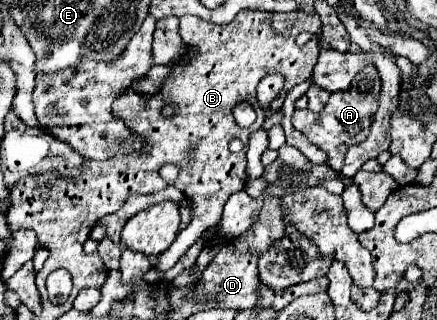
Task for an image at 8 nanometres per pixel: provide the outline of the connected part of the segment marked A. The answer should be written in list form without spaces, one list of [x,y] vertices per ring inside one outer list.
[[[367,64],[363,70],[363,90],[359,88],[349,88],[345,92],[335,92],[331,94],[329,102],[325,104],[325,110],[323,112],[309,112],[309,110],[295,110],[293,112],[293,126],[303,132],[319,150],[323,150],[329,158],[327,158],[327,164],[335,170],[335,172],[341,172],[341,166],[343,166],[343,156],[347,152],[349,146],[353,144],[359,144],[367,138],[369,134],[369,128],[371,128],[371,120],[373,120],[373,114],[377,112],[377,106],[379,106],[379,92],[381,92],[381,78],[379,78],[379,72],[373,64]]]

